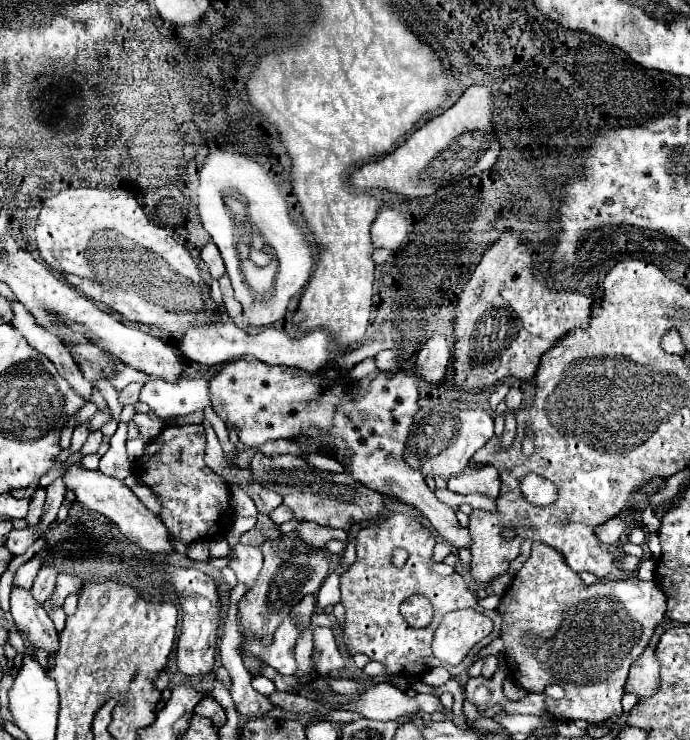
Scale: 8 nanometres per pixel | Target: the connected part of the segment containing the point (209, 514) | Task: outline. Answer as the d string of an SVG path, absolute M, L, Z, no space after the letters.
M203 425L165 427L155 441L145 445L145 453L135 461L139 479L163 501L161 521L169 533L173 533L173 537L181 539L185 545L225 533L233 517L229 505L229 485L203 461L203 433Z

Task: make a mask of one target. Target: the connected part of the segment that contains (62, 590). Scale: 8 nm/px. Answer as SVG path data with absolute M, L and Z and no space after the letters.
M59 575L57 577L57 587L53 591L53 599L55 599L55 605L63 605L65 597L69 593L77 593L81 589L81 581L79 577L75 575Z

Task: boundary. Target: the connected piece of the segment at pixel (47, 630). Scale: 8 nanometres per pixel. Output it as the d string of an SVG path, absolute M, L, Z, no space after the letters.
M11 589L11 617L19 629L25 629L29 633L29 653L33 653L37 645L49 649L49 653L55 653L57 629L29 589Z

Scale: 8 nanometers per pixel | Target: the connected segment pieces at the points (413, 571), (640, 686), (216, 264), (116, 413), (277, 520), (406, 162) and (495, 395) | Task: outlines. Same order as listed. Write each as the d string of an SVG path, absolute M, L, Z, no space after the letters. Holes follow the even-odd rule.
M411 505L407 506L410 510L389 513L361 527L361 531L357 533L357 559L353 567L341 575L341 605L345 607L343 641L347 645L347 651L351 655L365 653L371 661L383 663L389 673L397 675L403 675L405 669L429 671L431 667L441 665L441 661L437 661L431 653L431 637L443 615L451 609L479 607L477 597L469 591L461 575L455 573L451 577L441 577L433 573L433 547L437 543L437 537L433 537L423 513L419 513ZM393 547L403 548L409 554L403 569L395 569L391 565ZM417 547L425 549L417 551ZM417 593L429 597L435 609L433 621L425 629L411 629L399 613L399 605L409 595Z
M647 645L645 651L633 661L629 669L625 691L635 693L639 699L647 697L659 685L659 671L661 667L659 667L659 661L655 659L655 651L651 645Z
M207 243L203 249L201 249L201 259L207 263L209 267L209 273L213 279L219 279L225 275L225 265L223 265L223 259L219 255L219 249L215 247L215 243Z
M99 380L96 382L96 386L101 391L101 394L110 408L112 418L120 422L120 414L123 409L118 400L120 392L117 391L109 381Z
M279 505L277 509L273 509L273 511L269 513L269 519L271 519L275 525L281 525L281 523L293 519L293 511L289 511L285 505Z
M471 85L453 107L449 107L439 117L427 121L421 129L409 135L407 141L399 145L391 155L385 155L375 163L357 169L351 175L351 185L359 189L383 187L407 197L425 197L433 195L439 187L445 187L451 177L463 179L467 175L475 175L489 169L497 161L499 153L501 143L495 135L493 125L491 91L485 85Z
M504 378L505 381L499 385L496 390L491 394L489 402L491 410L495 411L497 405L506 397L507 393L512 386L511 378Z

